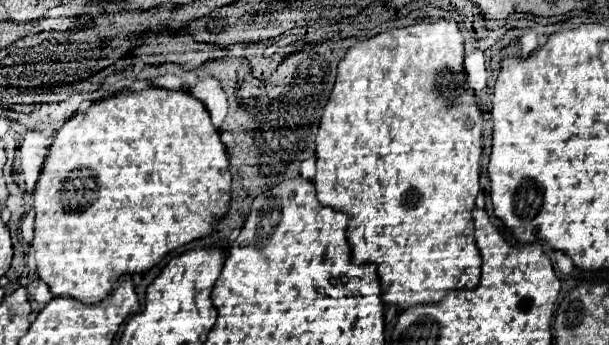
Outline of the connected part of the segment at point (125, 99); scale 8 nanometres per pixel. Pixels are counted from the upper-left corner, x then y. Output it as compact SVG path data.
M148 86L140 92L118 92L110 98L102 98L90 104L90 110L84 114L74 114L70 120L64 122L64 126L54 134L54 142L48 148L48 156L44 162L44 168L40 172L40 178L34 188L34 210L36 210L36 222L34 222L34 256L38 264L38 276L50 286L50 292L54 296L66 296L82 300L84 304L96 304L104 300L116 280L124 274L134 272L146 272L152 266L156 266L168 252L174 248L180 248L196 238L202 238L212 232L212 222L218 220L222 214L228 212L230 202L230 172L228 172L228 154L220 140L218 130L214 128L210 114L206 106L194 98L186 90L166 90L158 86Z

